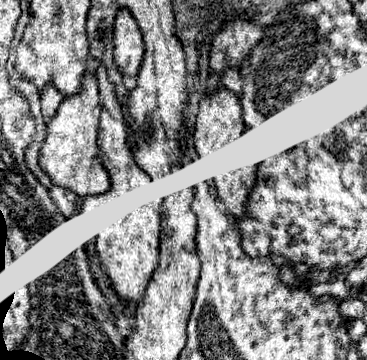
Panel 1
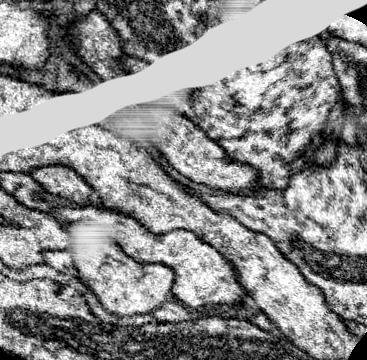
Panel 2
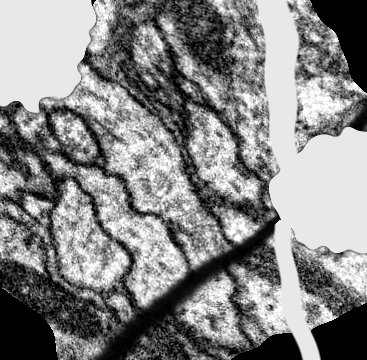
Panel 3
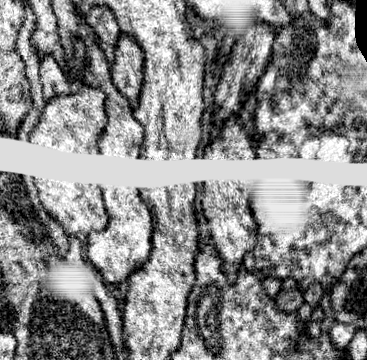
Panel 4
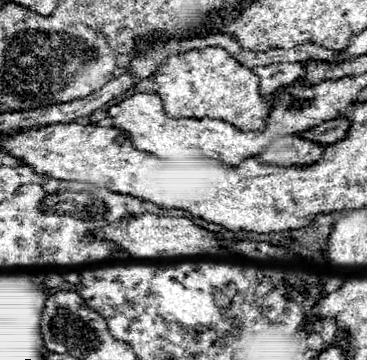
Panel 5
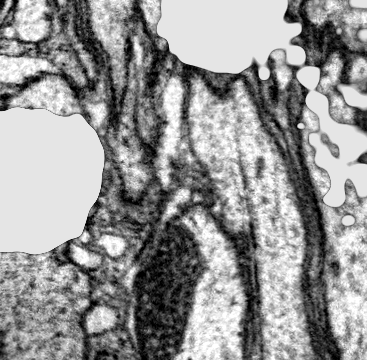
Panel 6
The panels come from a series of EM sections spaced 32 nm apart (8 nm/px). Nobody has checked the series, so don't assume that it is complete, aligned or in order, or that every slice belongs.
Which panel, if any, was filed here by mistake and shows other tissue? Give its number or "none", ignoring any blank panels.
6

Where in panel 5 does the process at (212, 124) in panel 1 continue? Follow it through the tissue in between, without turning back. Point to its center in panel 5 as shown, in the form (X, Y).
(159, 243)

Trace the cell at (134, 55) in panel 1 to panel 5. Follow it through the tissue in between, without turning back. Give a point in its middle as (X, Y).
(288, 150)

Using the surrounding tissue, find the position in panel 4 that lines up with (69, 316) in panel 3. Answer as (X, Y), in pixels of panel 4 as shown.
(24, 222)

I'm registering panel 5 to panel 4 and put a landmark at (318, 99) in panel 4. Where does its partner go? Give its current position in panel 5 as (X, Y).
(248, 297)

